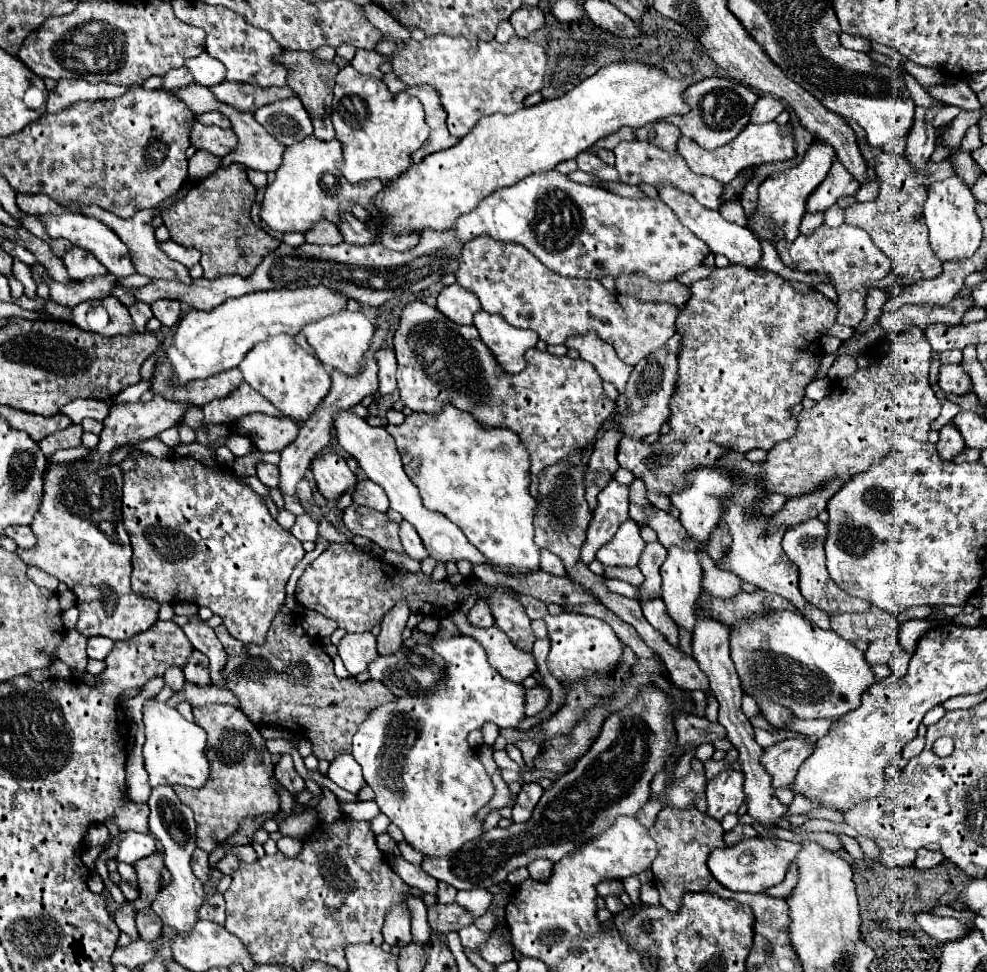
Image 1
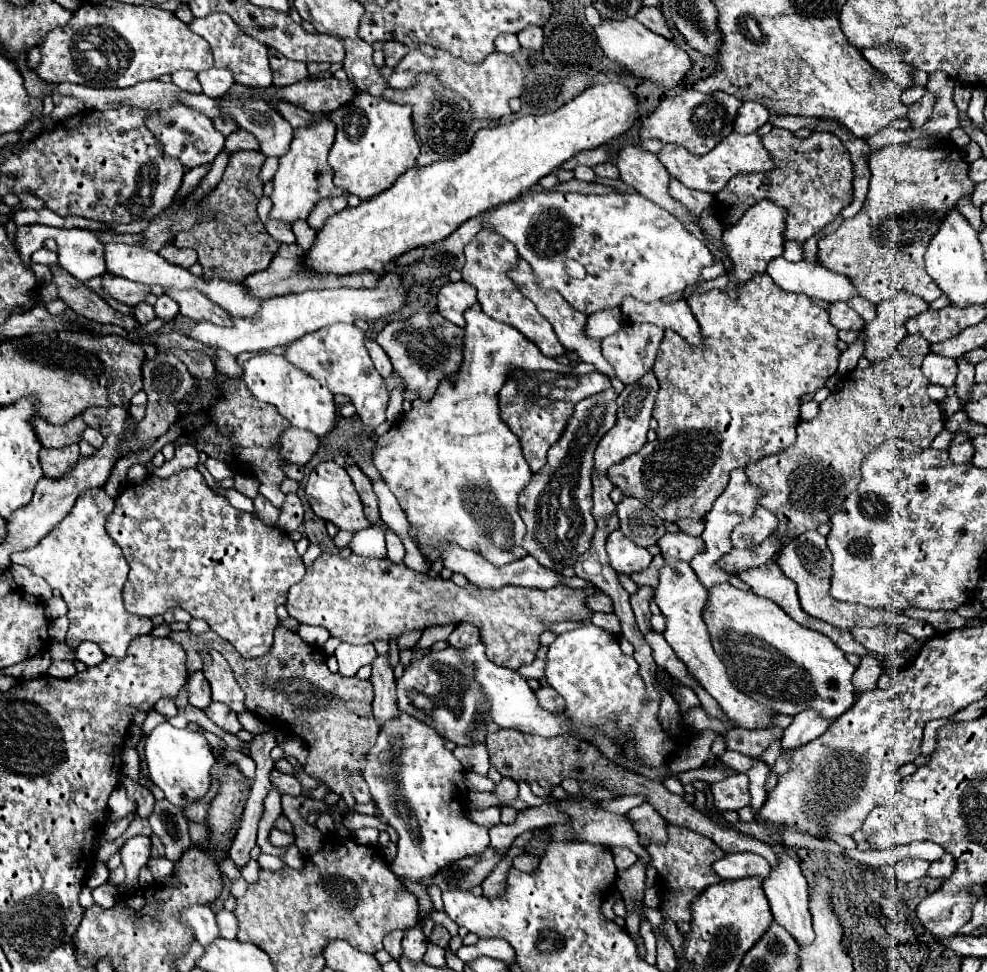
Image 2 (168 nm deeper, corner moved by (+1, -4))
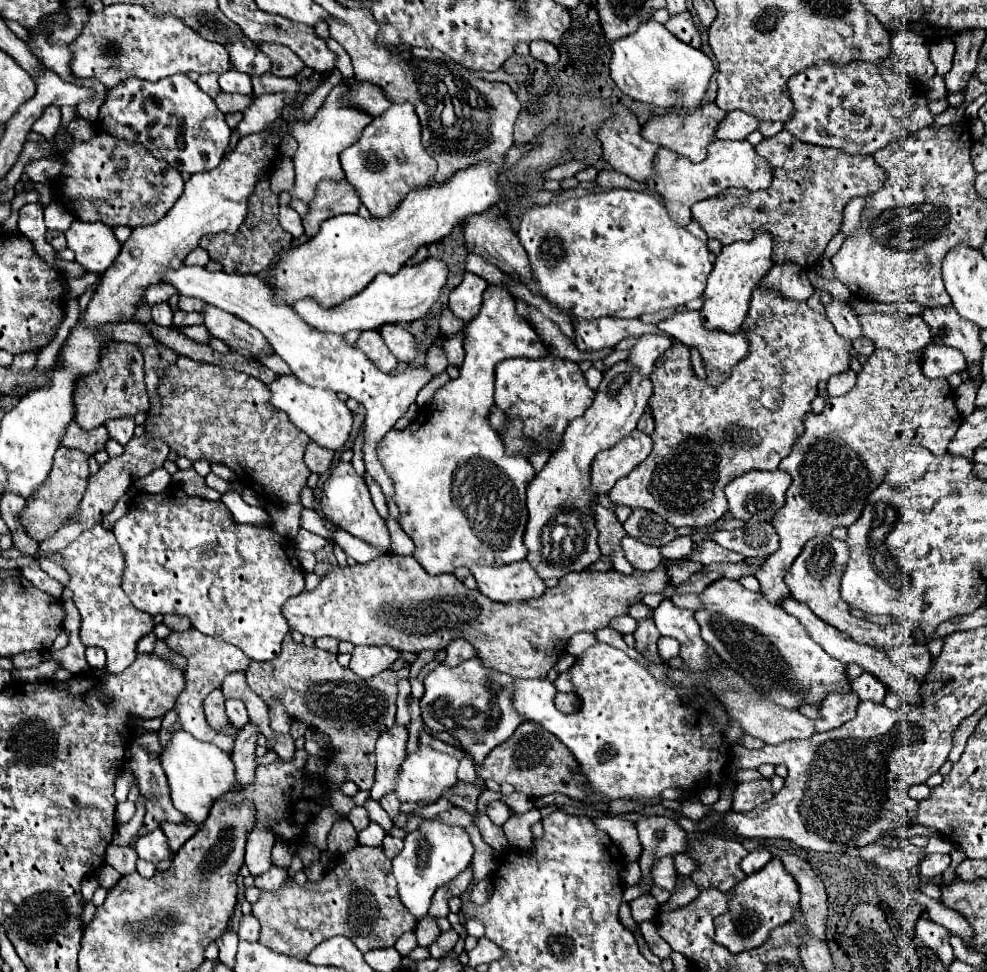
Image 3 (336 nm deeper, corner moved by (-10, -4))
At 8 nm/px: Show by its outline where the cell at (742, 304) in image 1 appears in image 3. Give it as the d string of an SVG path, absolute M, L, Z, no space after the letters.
M756 286L742 332L750 340L750 352L742 364L734 366L730 380L724 380L718 388L696 378L690 364L690 352L684 344L674 344L654 362L650 374L654 392L648 400L656 426L650 436L652 452L608 492L614 506L656 512L674 528L694 528L716 522L728 510L724 486L734 480L734 476L748 470L776 470L780 460L790 454L796 438L804 432L802 420L810 412L810 402L816 398L818 384L826 382L832 374L848 370L852 342L842 340L842 336L834 332L830 320L814 312L806 302L782 298L774 290L762 290Z

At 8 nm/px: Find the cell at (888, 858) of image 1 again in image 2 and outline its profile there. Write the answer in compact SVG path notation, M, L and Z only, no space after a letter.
M905 858L905 860L901 860L901 862L895 864L897 878L903 880L903 882L911 882L911 880L923 878L925 872L927 872L927 868L929 868L929 862L921 860L921 858Z

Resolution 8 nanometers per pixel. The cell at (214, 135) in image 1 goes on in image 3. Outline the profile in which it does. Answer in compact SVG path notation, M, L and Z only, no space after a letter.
M186 74L166 76L158 82L132 76L112 86L100 106L98 122L110 136L118 140L124 138L130 144L134 144L136 138L154 158L186 174L216 168L228 148L232 132L228 124L224 124L224 114L216 108L214 100Z

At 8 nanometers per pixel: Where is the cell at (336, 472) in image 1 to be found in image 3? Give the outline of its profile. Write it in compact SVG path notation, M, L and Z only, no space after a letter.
M338 462L326 484L324 484L324 492L322 492L322 500L320 500L320 506L326 514L326 518L330 522L334 522L338 528L346 530L348 534L352 534L354 538L360 538L362 542L382 550L382 552L390 552L390 534L388 534L388 528L386 528L386 522L382 520L382 516L376 512L372 500L370 500L370 492L364 484L364 478L356 474L356 470L352 468L350 462Z

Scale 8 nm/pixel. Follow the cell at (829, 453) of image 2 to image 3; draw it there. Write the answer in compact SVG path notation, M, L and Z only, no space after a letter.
M874 350L862 370L856 374L856 384L850 392L838 398L826 398L826 406L820 414L806 414L804 434L796 440L792 452L778 466L792 476L792 484L786 492L786 504L776 512L772 520L780 536L780 548L754 574L760 582L760 594L770 604L780 606L780 602L790 594L788 586L784 584L784 572L790 568L808 540L814 536L826 536L838 526L850 526L860 518L868 494L882 484L888 468L892 466L892 460L902 453L902 448L914 444L928 448L934 456L946 454L948 442L954 438L954 432L962 424L962 414L956 408L954 392L947 379L936 379L922 376L920 352L896 354L890 350Z

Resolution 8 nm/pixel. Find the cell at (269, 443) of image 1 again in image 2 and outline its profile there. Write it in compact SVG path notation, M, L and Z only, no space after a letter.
M289 426L277 440L279 444L279 454L287 460L287 462L295 462L295 464L307 464L311 460L311 456L317 452L319 448L319 438L313 432L307 430L299 430L295 426Z

